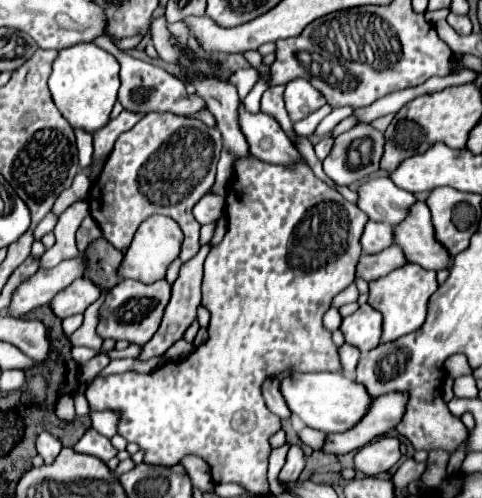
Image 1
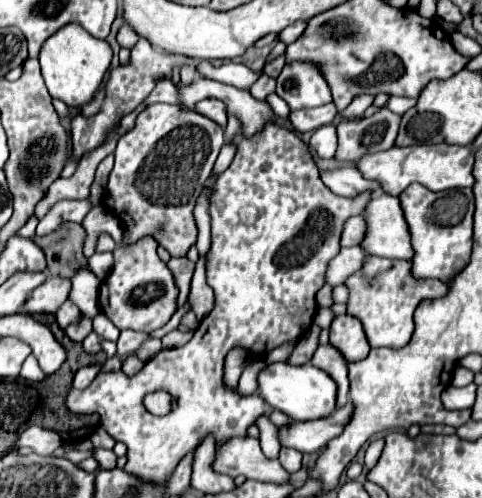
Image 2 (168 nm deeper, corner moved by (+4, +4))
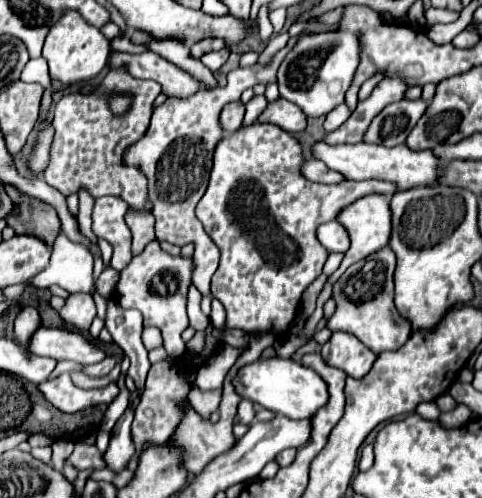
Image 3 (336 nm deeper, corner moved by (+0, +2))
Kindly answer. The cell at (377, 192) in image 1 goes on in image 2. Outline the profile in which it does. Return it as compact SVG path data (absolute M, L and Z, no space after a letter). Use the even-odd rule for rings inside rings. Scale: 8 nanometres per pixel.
M344 166L332 172L322 172L320 178L338 196L354 198L362 192L372 192L372 196L382 192L382 186L378 186L378 180L366 180L362 172L358 172L354 166Z

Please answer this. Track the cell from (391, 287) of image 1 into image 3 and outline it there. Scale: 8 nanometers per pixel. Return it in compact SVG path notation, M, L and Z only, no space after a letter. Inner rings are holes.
M390 248L378 250L370 254L370 258L352 264L332 284L332 298L336 300L336 312L326 326L332 332L354 334L374 354L380 354L384 350L398 350L410 338L410 324L396 312L394 306L394 282L392 282L394 266L396 256Z

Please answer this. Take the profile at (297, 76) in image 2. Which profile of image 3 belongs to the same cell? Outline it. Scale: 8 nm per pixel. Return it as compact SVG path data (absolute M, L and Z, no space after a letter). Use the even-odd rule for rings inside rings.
M328 30L328 32L320 32L320 34L310 34L310 36L302 36L298 38L298 42L294 44L294 48L286 54L284 62L278 68L278 88L280 88L280 96L294 102L306 116L326 116L334 106L344 102L344 94L352 84L352 78L356 74L358 68L358 58L360 58L360 36L354 32L346 32L346 30ZM324 52L324 60L318 68L312 68L308 62L312 56Z

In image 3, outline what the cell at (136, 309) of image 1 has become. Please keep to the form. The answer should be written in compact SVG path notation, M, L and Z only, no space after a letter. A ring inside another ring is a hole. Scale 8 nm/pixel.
M158 242L148 244L144 252L134 256L130 264L120 272L120 282L116 286L120 306L140 310L144 316L144 326L160 328L168 356L182 356L186 352L186 344L180 334L188 328L186 296L192 284L192 272L194 272L192 258L184 258L180 254L170 256L158 246Z

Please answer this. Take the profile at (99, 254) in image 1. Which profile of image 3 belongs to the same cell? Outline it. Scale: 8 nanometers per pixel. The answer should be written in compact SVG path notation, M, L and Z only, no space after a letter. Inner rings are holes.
M10 184L4 186L14 202L14 208L20 208L18 214L12 210L4 218L6 224L12 226L16 234L38 234L38 238L46 240L48 244L54 244L54 238L60 232L60 220L56 210L38 198L22 194Z

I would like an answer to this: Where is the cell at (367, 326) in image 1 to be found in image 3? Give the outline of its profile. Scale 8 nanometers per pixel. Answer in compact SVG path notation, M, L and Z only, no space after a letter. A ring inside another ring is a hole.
M334 332L332 338L322 346L322 358L326 364L344 370L352 378L364 378L376 356L370 348L366 348L356 336L346 332Z

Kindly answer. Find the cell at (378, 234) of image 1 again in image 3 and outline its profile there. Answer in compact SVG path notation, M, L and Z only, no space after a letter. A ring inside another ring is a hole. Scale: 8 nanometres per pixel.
M336 220L320 224L316 230L316 236L328 252L346 252L350 246L346 230Z

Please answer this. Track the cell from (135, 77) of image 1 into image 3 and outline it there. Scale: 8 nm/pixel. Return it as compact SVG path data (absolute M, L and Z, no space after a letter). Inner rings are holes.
M230 102L222 108L222 114L220 114L220 126L228 132L234 132L242 126L242 120L244 120L244 104L242 102Z

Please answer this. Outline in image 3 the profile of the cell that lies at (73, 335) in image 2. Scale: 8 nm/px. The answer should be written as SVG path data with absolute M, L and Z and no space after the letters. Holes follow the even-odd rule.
M70 294L58 312L62 320L80 332L86 332L96 316L96 304L90 294Z

